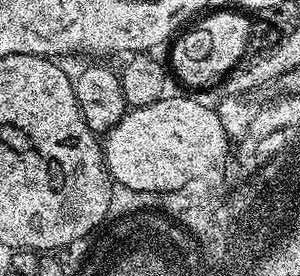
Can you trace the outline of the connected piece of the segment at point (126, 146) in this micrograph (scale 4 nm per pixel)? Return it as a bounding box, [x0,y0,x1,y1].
[103,95,225,192]

